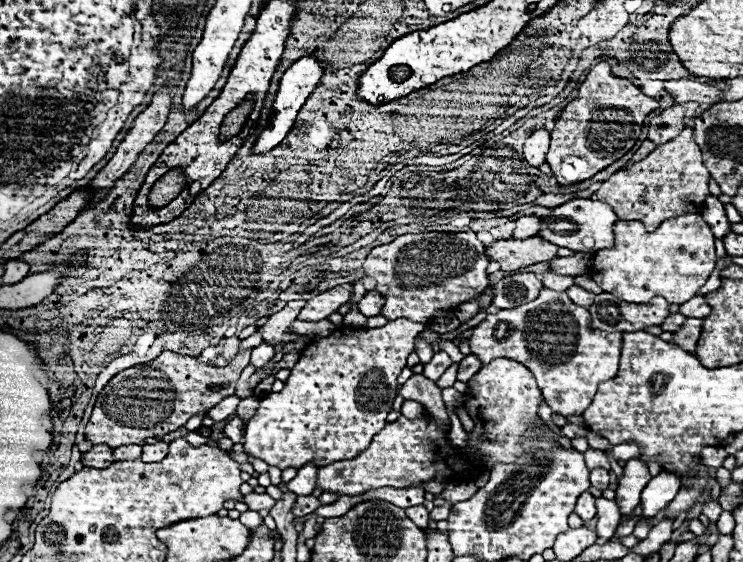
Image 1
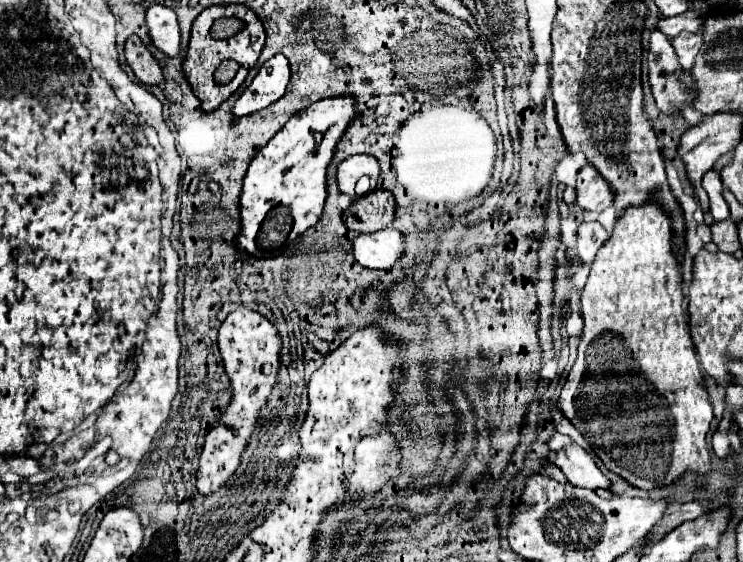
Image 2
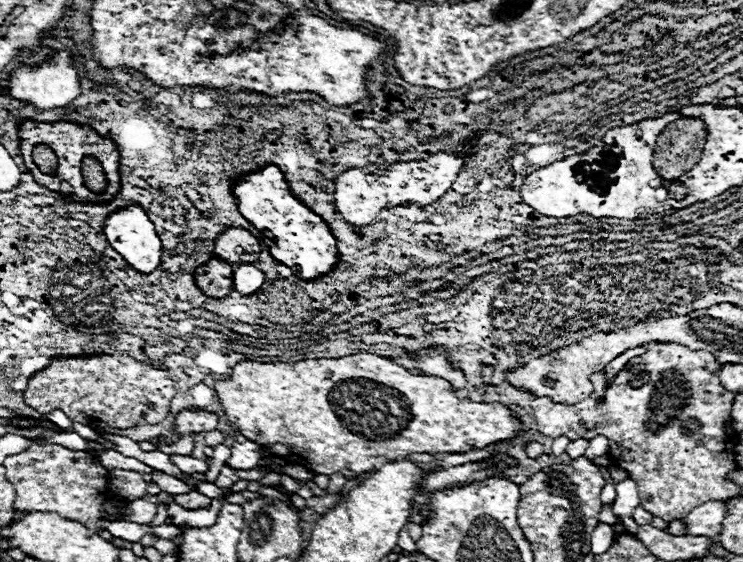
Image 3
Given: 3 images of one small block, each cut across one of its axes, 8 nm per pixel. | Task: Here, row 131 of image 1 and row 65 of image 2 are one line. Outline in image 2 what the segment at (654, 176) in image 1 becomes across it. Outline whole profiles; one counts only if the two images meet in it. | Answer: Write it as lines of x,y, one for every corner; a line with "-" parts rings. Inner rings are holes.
702,26
700,30
694,32
680,32
676,38
672,38
672,46
678,54
678,60
684,70
690,70
694,64
694,58
698,54
698,48
702,48

